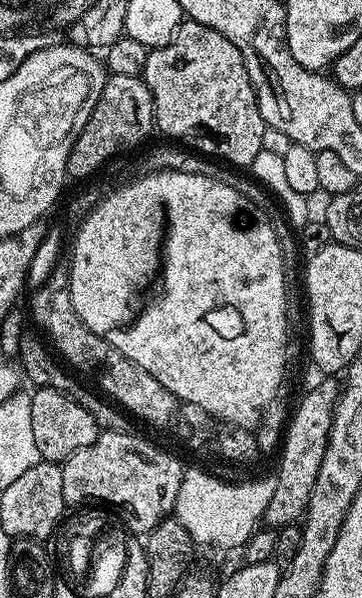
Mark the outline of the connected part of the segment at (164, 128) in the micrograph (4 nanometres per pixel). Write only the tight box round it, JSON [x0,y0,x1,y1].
[143,20,265,167]

